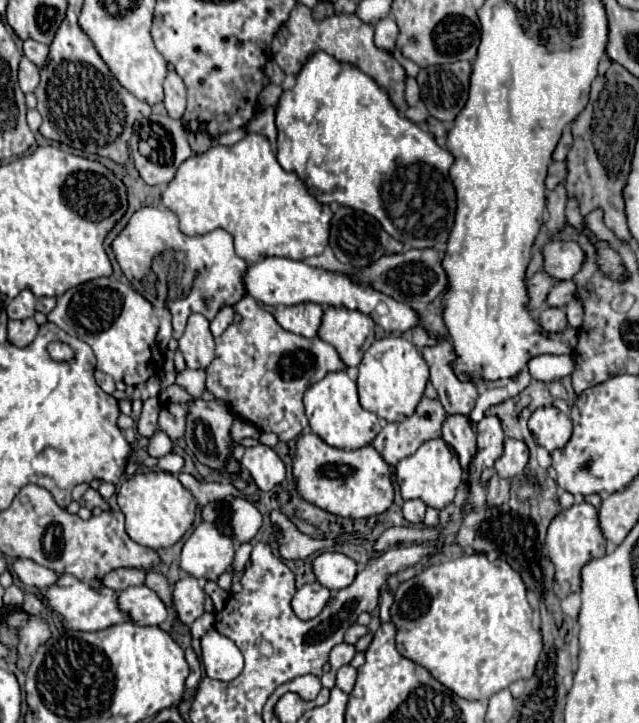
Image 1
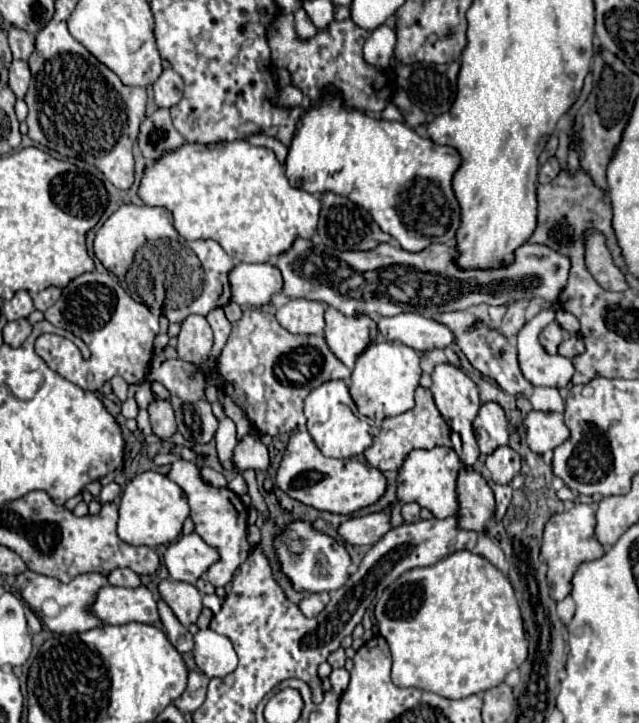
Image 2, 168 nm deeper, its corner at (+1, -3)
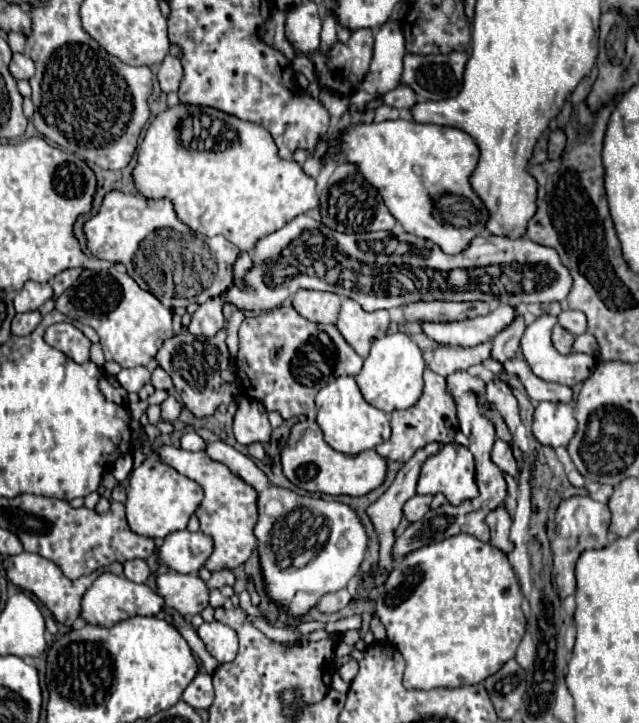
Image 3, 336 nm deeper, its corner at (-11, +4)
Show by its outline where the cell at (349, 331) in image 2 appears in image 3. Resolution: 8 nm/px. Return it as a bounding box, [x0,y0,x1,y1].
[336,298,390,358]

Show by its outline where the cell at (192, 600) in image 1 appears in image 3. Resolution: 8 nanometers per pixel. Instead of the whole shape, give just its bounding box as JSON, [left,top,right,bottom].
[156,570,208,616]

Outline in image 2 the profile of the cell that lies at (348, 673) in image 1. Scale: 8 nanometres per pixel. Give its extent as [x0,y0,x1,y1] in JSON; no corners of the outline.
[330,669,350,695]

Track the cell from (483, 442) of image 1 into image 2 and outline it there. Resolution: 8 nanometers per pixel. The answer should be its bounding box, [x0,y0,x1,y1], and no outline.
[474,403,508,459]

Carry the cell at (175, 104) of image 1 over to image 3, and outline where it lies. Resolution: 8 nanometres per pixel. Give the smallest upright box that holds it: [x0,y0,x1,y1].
[158,56,184,92]

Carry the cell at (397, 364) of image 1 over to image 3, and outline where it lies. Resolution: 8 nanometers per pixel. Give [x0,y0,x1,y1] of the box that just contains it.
[356,332,426,414]

